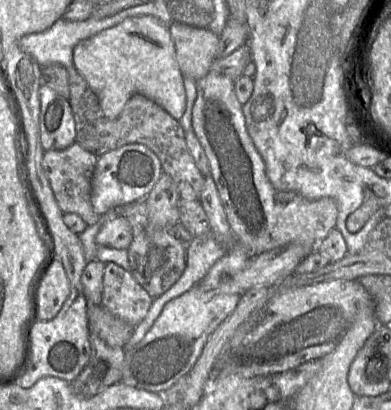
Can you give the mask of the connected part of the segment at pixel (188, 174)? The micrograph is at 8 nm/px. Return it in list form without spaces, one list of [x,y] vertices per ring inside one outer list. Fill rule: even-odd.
[[[73,66],[66,67],[66,70],[70,89],[68,101],[75,119],[76,143],[97,157],[124,145],[143,144],[157,155],[162,172],[175,181],[180,199],[199,201],[205,177],[197,168],[187,148],[184,130],[179,120],[173,118],[157,103],[140,94],[128,100],[117,118],[109,119],[104,115],[98,97],[77,69]]]

